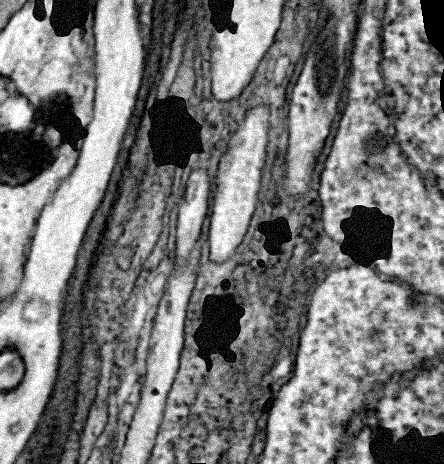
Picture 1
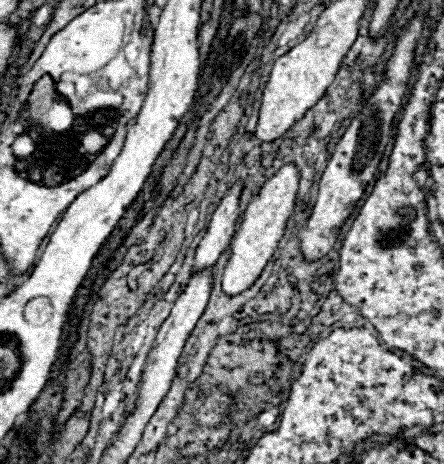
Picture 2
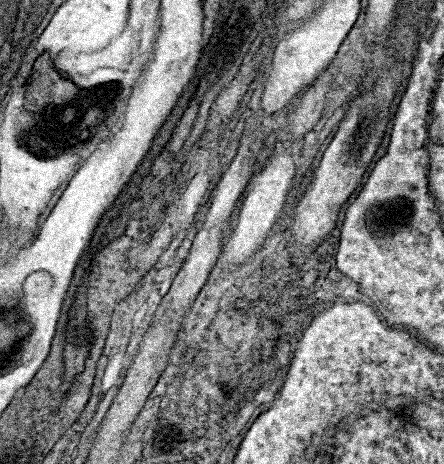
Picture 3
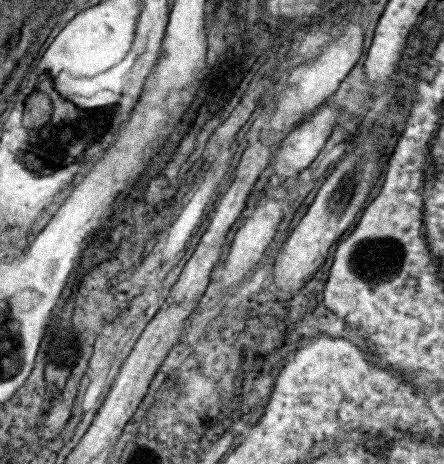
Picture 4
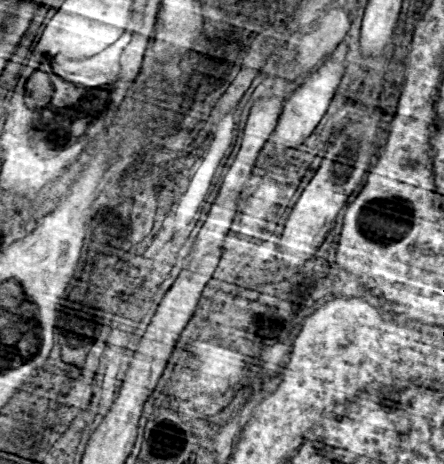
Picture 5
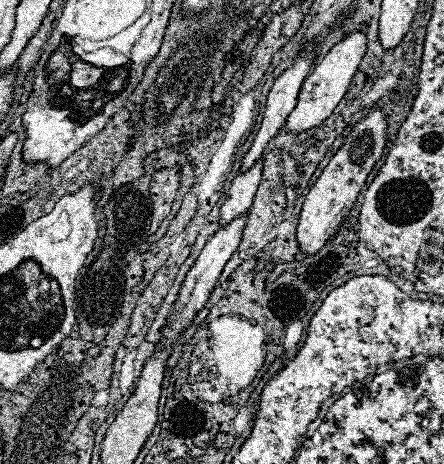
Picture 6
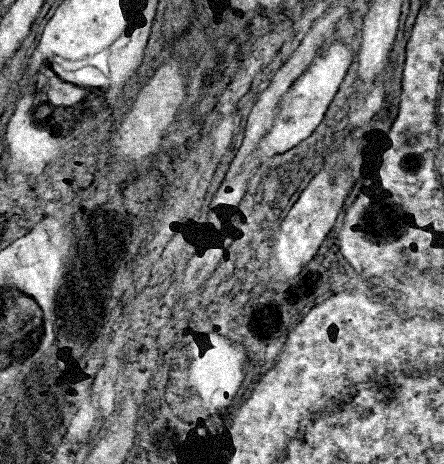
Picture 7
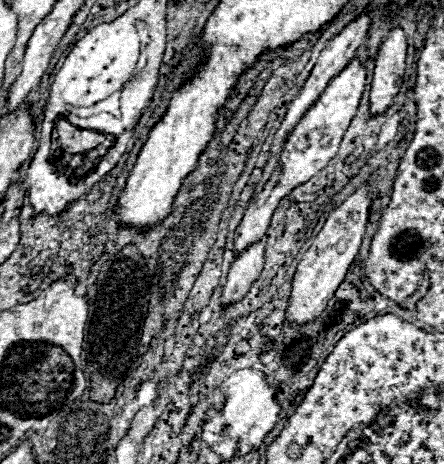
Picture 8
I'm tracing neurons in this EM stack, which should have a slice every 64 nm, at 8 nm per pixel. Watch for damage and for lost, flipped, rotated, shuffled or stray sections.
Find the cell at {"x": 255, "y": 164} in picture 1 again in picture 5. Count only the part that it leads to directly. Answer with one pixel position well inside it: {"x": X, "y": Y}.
{"x": 260, "y": 207}

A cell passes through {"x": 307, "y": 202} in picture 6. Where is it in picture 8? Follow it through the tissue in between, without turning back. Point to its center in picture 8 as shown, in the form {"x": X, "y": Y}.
{"x": 324, "y": 267}

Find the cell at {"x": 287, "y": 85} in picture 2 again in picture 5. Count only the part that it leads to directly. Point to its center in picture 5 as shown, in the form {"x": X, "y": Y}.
{"x": 311, "y": 48}

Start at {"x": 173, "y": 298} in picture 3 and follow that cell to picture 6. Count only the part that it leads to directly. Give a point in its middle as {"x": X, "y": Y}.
{"x": 242, "y": 192}

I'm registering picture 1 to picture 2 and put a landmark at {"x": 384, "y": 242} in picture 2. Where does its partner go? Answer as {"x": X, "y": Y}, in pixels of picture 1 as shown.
{"x": 361, "y": 174}

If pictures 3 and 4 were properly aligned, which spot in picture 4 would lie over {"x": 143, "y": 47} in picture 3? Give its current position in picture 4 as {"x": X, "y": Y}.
{"x": 145, "y": 72}

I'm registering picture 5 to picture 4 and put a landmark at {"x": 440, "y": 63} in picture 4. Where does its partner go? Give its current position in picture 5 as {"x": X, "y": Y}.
{"x": 437, "y": 19}

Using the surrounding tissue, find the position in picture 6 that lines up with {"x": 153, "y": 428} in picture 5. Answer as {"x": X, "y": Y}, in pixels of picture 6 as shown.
{"x": 173, "y": 408}

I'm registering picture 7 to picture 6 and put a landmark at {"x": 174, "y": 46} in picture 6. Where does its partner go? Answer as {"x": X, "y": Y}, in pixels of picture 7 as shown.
{"x": 154, "y": 66}

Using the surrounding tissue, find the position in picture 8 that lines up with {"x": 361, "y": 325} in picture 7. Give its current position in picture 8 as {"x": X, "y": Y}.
{"x": 392, "y": 351}

